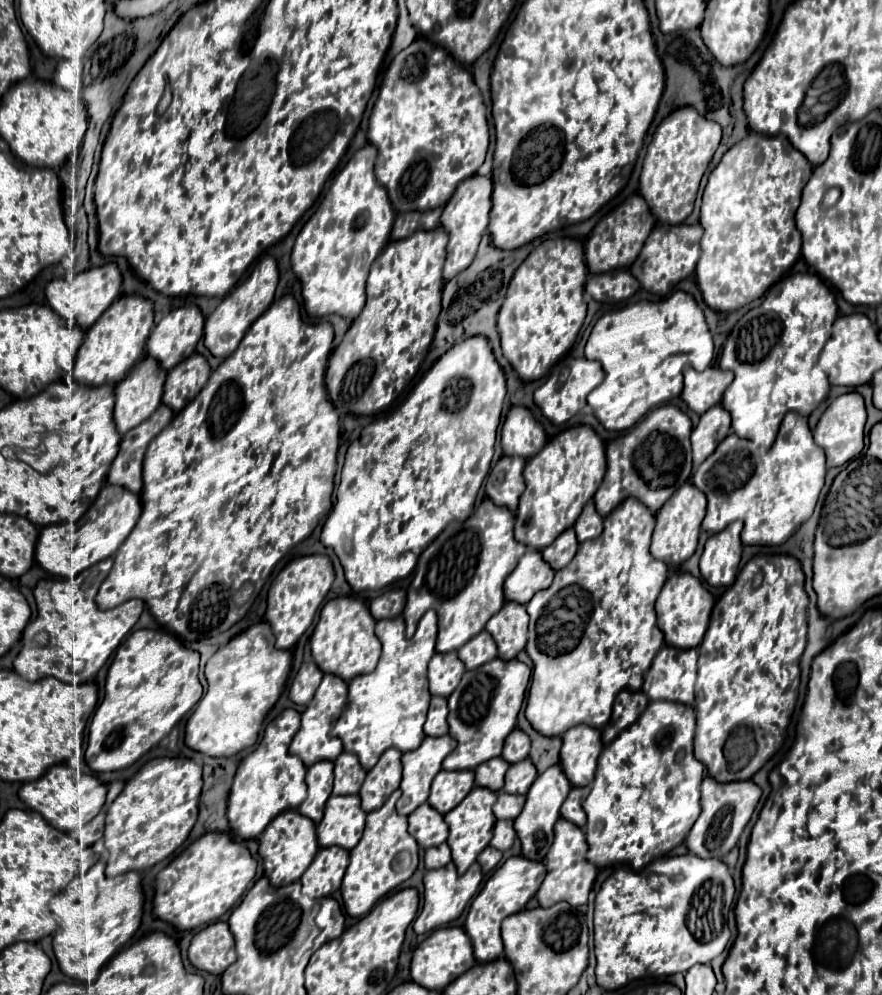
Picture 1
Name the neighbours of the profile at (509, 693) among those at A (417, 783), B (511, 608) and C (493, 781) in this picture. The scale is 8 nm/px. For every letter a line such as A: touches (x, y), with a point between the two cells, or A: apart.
A: touches (452, 751)
B: touches (507, 660)
C: touches (487, 760)

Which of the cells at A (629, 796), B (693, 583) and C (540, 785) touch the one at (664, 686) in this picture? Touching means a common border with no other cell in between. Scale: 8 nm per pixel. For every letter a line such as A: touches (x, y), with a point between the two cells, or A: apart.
A: touches (671, 701)
B: touches (678, 647)
C: apart

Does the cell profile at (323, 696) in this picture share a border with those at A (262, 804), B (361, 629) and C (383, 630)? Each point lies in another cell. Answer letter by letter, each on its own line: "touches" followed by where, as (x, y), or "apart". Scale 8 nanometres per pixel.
A: touches (290, 743)
B: touches (337, 675)
C: touches (338, 719)

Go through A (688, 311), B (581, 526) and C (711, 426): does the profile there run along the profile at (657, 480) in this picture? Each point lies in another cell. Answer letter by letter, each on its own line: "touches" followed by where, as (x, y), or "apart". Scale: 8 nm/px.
A: touches (643, 416)
B: touches (596, 509)
C: touches (691, 449)

